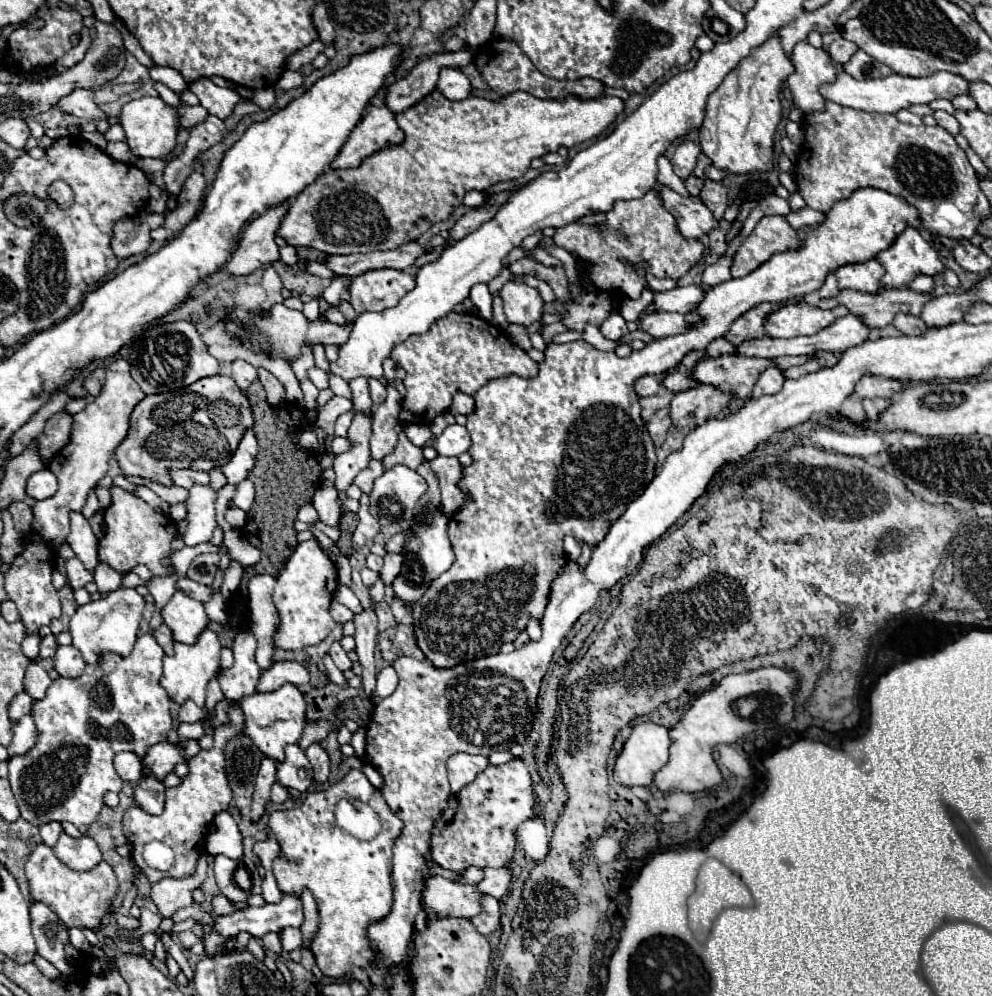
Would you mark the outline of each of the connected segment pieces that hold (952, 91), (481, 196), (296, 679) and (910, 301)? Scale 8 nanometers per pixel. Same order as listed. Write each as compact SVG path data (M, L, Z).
M840 70L838 76L836 76L836 82L822 86L820 94L826 96L828 100L836 102L836 104L850 106L850 108L856 108L856 110L896 114L898 110L910 108L912 104L928 104L936 98L952 100L954 96L970 94L968 86L970 86L970 82L966 78L962 78L960 74L950 74L950 72L934 72L934 74L922 76L922 78L908 78L908 76L900 76L900 74L890 74L890 76L878 78L878 80L874 80L874 78L854 80L850 74Z
M470 190L466 196L464 196L464 206L470 206L470 208L480 208L482 204L486 204L486 194L484 192L476 192L476 190Z
M286 660L286 662L274 662L268 670L264 670L256 690L258 692L274 692L284 684L302 686L302 684L308 684L308 682L310 682L308 670L298 662Z
M884 288L878 294L862 294L854 290L842 290L836 298L820 300L818 308L846 306L850 314L862 318L862 324L868 328L884 328L892 324L898 312L920 314L922 306L930 300L928 294L918 294L908 288Z

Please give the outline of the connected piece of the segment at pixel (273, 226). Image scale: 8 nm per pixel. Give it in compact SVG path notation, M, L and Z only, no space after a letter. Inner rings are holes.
M288 202L270 206L262 216L258 216L246 226L238 250L224 266L230 274L248 276L254 270L258 270L262 264L272 264L280 260L280 252L276 250L274 236L288 208L290 208Z

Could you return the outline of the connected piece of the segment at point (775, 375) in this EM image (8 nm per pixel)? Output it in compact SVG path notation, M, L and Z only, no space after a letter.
M768 368L766 372L762 372L762 376L756 382L750 398L760 398L760 396L766 396L766 394L776 394L778 390L782 390L782 384L784 384L782 372L778 368Z

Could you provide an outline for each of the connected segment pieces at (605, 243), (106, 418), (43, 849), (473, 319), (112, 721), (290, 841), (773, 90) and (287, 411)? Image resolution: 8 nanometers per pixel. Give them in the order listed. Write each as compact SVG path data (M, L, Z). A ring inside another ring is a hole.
M654 188L638 200L616 202L600 224L574 222L562 226L562 230L556 230L552 240L554 246L568 250L580 260L580 302L574 302L572 296L566 302L554 298L544 304L544 312L564 314L562 324L576 332L584 332L589 323L599 328L624 300L638 300L646 288L646 274L678 280L698 264L706 252L706 246L700 240L688 240L678 232L676 218L662 206L660 194ZM642 262L648 262L648 268L642 274L636 274L636 266Z
M118 358L106 368L106 382L96 400L88 404L84 412L74 416L70 442L48 462L48 468L58 478L58 492L52 498L32 504L34 532L38 532L50 548L58 550L60 544L64 544L70 532L70 512L80 512L90 490L96 488L96 484L106 476L108 460L114 454L116 446L124 440L128 432L128 418L134 406L144 400L144 396L146 394L130 376L130 364L124 358Z
M38 844L26 862L26 880L30 886L30 902L42 902L50 906L58 918L70 928L90 928L98 926L108 914L114 896L118 894L118 880L110 864L100 862L92 870L74 872L64 866L46 844Z
M450 312L436 320L426 334L412 334L408 340L394 346L390 358L406 370L406 396L400 412L404 424L430 424L438 414L450 408L456 392L474 396L494 378L506 378L510 374L522 378L538 376L538 364L530 360L522 348L514 346L504 330L468 312Z
M208 542L194 546L194 548L186 546L182 550L172 552L172 562L174 562L176 572L172 576L154 576L152 580L146 582L146 588L150 590L150 594L156 600L156 612L150 620L150 630L136 640L132 654L128 658L122 658L116 654L104 654L96 666L86 666L86 670L80 678L76 678L76 680L70 680L70 678L54 680L46 692L46 698L34 702L32 718L34 718L34 724L38 730L38 742L26 754L14 756L8 760L8 768L10 768L8 780L12 784L12 792L14 792L16 804L20 808L20 816L26 822L30 822L32 826L42 826L50 820L72 822L82 834L86 834L90 824L96 820L98 812L104 806L104 800L102 800L104 794L110 790L112 792L122 790L122 778L116 774L114 764L112 764L114 756L122 750L132 750L140 758L144 758L150 746L168 740L168 734L172 730L170 698L168 698L166 690L160 686L164 650L162 650L162 646L158 646L158 642L154 638L154 630L162 624L162 606L176 592L176 580L180 576L184 576L192 558L196 554L202 554L202 552L218 552L218 550L224 550L228 554L224 544L214 546ZM100 688L106 690L106 702L108 704L104 704L104 706L98 702L100 696L96 696L96 690L100 690Z
M350 770L342 782L328 790L310 792L300 808L270 814L270 838L280 842L280 856L274 860L278 888L286 894L302 894L304 888L312 890L320 910L320 930L312 942L312 952L318 968L328 978L342 980L378 958L368 938L368 926L380 922L392 910L392 846L402 826L404 822L386 806L382 792L374 788L360 770ZM338 796L358 798L370 804L382 820L380 836L374 840L358 840L340 828L334 814Z
M770 38L762 46L754 48L750 58L744 58L738 64L738 70L732 70L724 82L708 96L706 104L706 118L700 126L700 146L702 152L728 174L752 174L752 172L772 172L774 170L774 136L776 128L782 120L782 104L780 94L786 78L794 72L790 56L782 50L778 38Z
M258 380L248 388L246 394L254 410L254 418L256 418L254 432L256 432L260 450L256 456L256 466L248 476L254 482L256 500L248 512L248 522L242 534L252 546L262 550L270 562L274 562L274 568L280 570L298 545L297 532L294 529L298 508L313 500L319 484L318 476L322 476L324 470L314 452L306 452L294 442L296 434L300 432L300 426L310 424L308 420L304 420L306 410L302 406L278 404L278 410L276 410L276 406L270 406L266 402L266 396L260 390Z

